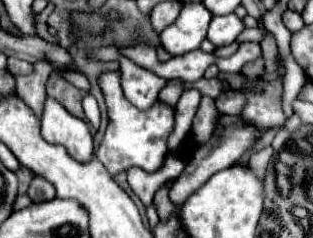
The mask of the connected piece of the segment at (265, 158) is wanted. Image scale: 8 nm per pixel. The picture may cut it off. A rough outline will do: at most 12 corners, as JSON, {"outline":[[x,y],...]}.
{"outline":[[271,146],[251,156],[249,170],[265,180],[267,164],[273,156]]}

